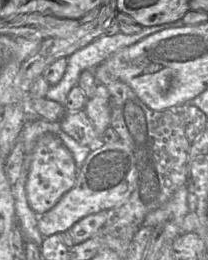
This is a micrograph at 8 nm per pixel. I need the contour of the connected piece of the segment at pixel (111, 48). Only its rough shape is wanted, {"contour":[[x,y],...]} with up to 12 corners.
{"contour":[[190,20],[149,22],[139,31],[109,33],[67,58],[62,80],[46,97],[65,106],[84,70],[159,29]]}

